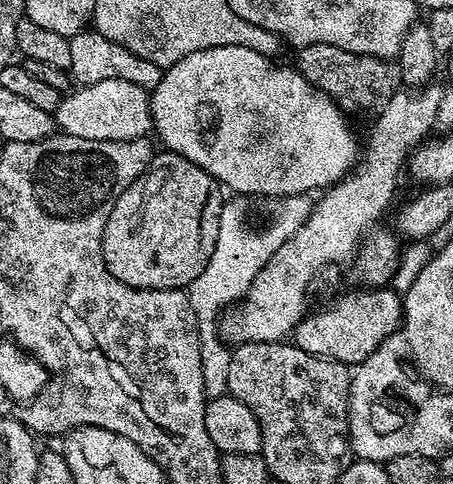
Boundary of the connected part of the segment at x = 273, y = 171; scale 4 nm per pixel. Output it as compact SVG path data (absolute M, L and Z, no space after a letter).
M227 45L190 52L178 64L167 67L150 92L152 129L155 137L164 141L163 149L198 164L221 187L229 186L236 196L261 194L283 200L294 194L311 195L312 190L323 192L343 180L353 165L348 151L352 130L344 119L345 111L331 100L288 102L288 86L272 74L272 63L271 57L252 48Z

